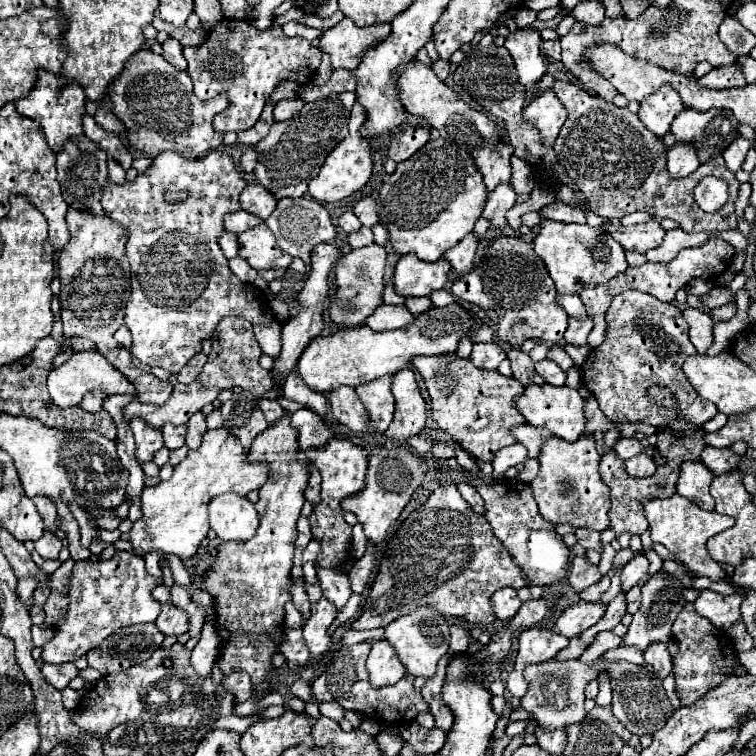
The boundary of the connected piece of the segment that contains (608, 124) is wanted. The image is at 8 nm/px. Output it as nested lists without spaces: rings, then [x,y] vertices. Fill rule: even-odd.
[[[555,79],[551,89],[569,111],[569,117],[553,145],[557,161],[561,161],[569,179],[573,179],[579,191],[587,197],[589,209],[595,211],[599,217],[621,219],[623,215],[629,215],[633,211],[647,211],[655,219],[675,219],[687,233],[737,227],[733,203],[739,193],[739,181],[725,167],[721,155],[713,157],[705,165],[699,165],[699,169],[685,179],[669,179],[669,173],[665,169],[667,151],[661,139],[657,139],[639,121],[637,115],[633,115],[629,109],[615,107],[613,103],[585,93],[571,81]],[[707,175],[719,177],[729,185],[729,201],[715,213],[705,213],[693,197],[693,187],[697,187],[697,183]]]

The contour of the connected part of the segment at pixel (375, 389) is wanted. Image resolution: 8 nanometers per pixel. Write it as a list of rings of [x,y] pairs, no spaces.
[[[385,375],[381,379],[357,387],[357,395],[369,415],[375,433],[385,433],[389,423],[393,421],[393,409],[395,409],[395,399],[391,393],[391,377]]]

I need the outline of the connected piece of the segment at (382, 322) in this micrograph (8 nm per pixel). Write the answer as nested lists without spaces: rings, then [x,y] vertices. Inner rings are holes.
[[[381,305],[369,319],[365,319],[365,325],[369,325],[373,331],[387,331],[387,329],[399,329],[413,321],[415,317],[407,311],[405,305]]]

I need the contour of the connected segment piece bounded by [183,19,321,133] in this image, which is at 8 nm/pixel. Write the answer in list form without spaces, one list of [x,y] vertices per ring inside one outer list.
[[[223,19],[209,33],[205,43],[183,47],[183,55],[189,63],[187,73],[193,79],[195,95],[199,99],[211,99],[221,91],[229,95],[229,107],[213,119],[213,129],[221,133],[253,127],[279,81],[289,79],[295,83],[309,83],[321,63],[321,51],[313,47],[311,41],[283,35],[281,25],[271,25],[267,31],[259,31],[249,21],[233,19]]]

